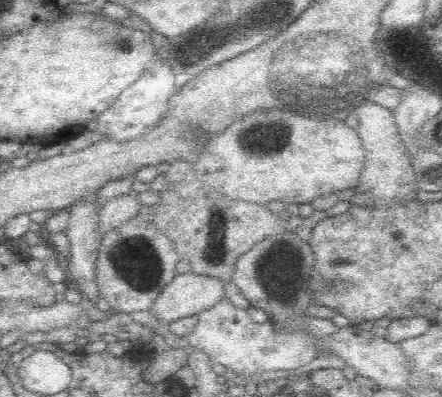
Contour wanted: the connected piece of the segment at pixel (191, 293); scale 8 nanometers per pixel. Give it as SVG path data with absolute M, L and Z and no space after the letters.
M177 274L169 284L166 284L153 301L153 304L143 319L144 322L156 326L158 329L166 328L171 322L188 317L197 316L199 312L212 307L221 297L226 296L225 283L222 280L203 276L200 274Z

